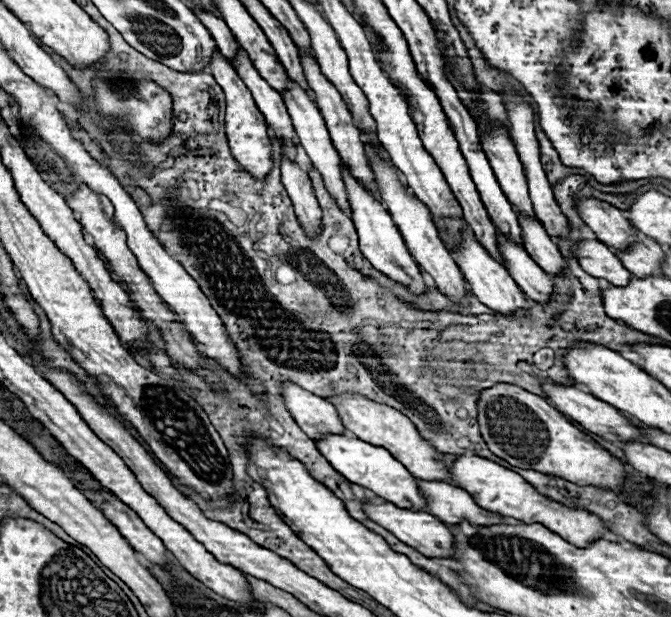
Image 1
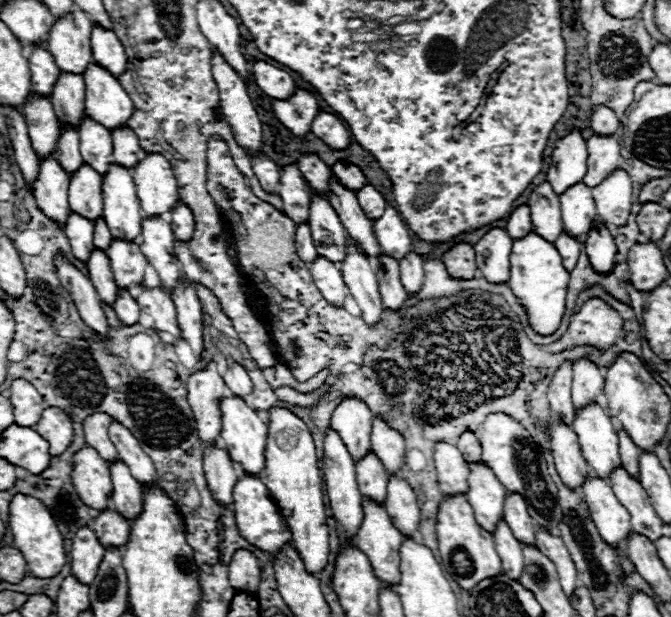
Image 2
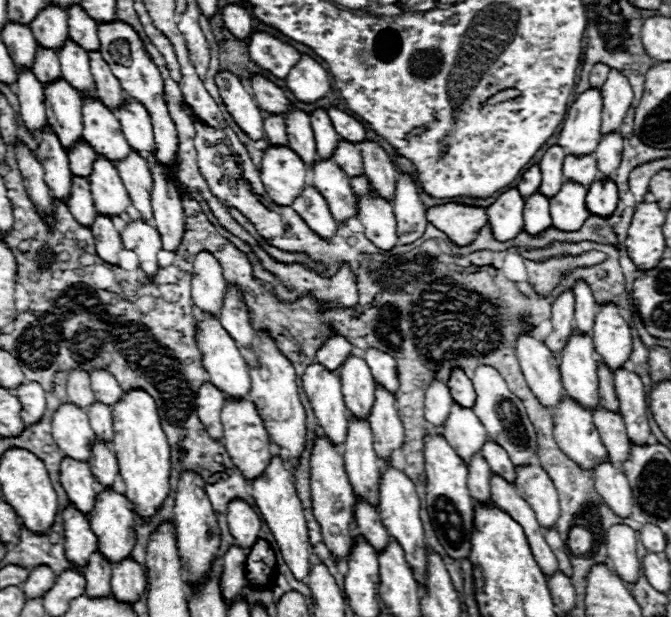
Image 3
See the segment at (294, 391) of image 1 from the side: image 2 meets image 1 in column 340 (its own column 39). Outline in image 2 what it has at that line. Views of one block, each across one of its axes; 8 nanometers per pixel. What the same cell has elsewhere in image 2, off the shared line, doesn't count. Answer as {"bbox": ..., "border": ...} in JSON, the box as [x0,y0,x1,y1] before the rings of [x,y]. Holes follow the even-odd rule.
{"bbox":[34,408,74,456],"border":[[[46,408],[42,412],[40,422],[34,428],[36,428],[36,432],[40,432],[40,436],[44,436],[48,440],[52,456],[60,456],[62,452],[66,452],[66,448],[74,440],[72,420],[60,408]]]}

